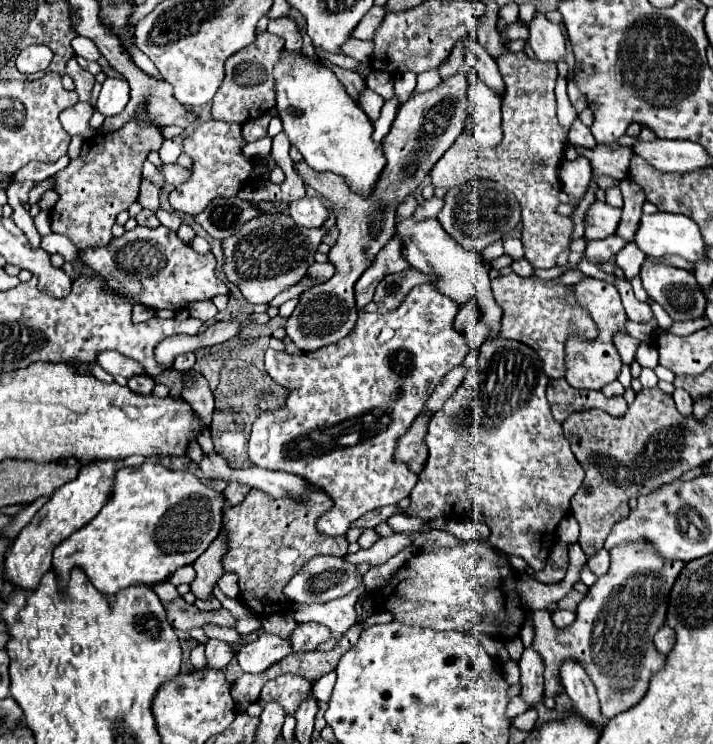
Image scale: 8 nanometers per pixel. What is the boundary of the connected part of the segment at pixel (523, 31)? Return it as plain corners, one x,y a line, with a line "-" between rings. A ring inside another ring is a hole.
513,22
513,24
509,24
507,28
503,28
503,36
507,36
507,40
527,40
527,28
523,28
523,26
519,26
517,22

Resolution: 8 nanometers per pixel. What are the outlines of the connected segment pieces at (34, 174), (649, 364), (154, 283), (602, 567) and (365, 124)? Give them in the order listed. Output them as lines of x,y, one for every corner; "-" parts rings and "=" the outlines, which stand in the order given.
63,155
55,162
29,162
25,164
17,174
14,174
14,180
33,180
41,182
51,178
57,170
63,170
69,164
69,156
=
641,342
639,348
637,348
637,354
635,354
635,362
641,366
641,368
655,368
659,362
657,362
657,350
653,344
649,342
=
137,226
129,232
125,232
121,238
113,238
107,246
101,248
87,248
85,252
81,252
81,260
91,266
99,276
105,276
105,282
109,282
109,286
113,290
119,290
121,294
135,298
137,302
141,302
147,308
169,308
169,310
181,310
185,308
187,302
193,300
211,300
217,294
227,294
227,286
215,276
215,258
213,254
201,256
197,254
191,246
183,244
179,240
179,236
165,228
143,228
=
601,549
595,556
587,561
589,569
597,576
607,573
610,566
610,555
606,549
=
281,52
275,68
277,80
277,112
283,120
283,130
293,146
299,148
305,162
315,170
341,174
347,186
359,196
371,196
385,168
381,142
373,140
373,124
357,102
343,90
335,74
301,52

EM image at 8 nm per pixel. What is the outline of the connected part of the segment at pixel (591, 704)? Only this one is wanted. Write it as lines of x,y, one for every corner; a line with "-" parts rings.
567,660
561,668
561,680
565,686
567,696
573,702
575,712
587,720
593,728
603,728
605,718
599,710
599,700
597,700
597,692
593,688
593,682
589,680
587,672
573,660

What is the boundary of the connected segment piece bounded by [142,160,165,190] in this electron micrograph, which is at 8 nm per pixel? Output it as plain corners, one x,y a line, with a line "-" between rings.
146,160
143,164
142,176
149,179
160,190
165,185
164,178
161,176
158,169
148,160

